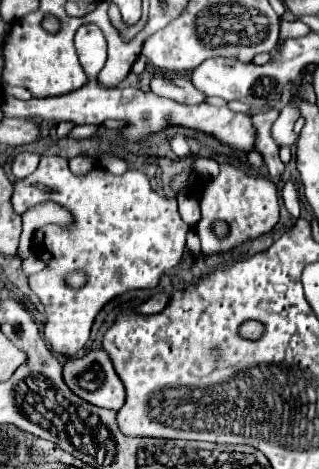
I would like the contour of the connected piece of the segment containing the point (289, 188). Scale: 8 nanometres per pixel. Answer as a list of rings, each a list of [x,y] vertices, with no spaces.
[[[292,181],[285,183],[281,197],[289,214],[291,214],[293,218],[298,219],[300,217],[300,199],[298,191]]]

